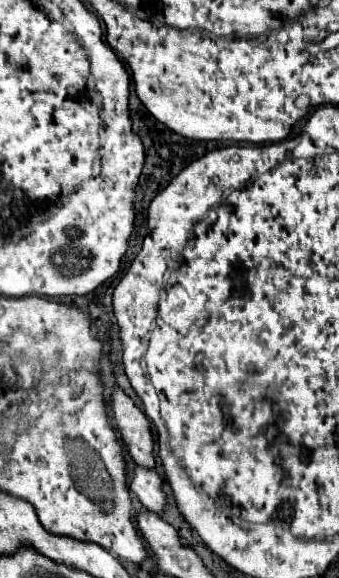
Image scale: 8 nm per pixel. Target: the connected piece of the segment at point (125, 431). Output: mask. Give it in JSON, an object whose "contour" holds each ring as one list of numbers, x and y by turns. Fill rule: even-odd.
{"contour":[[113,386,111,410,113,410,115,428,121,436,121,440,127,444,131,458,145,468,153,468,155,466,155,460,151,454,153,436,151,436,149,420,119,386]]}

